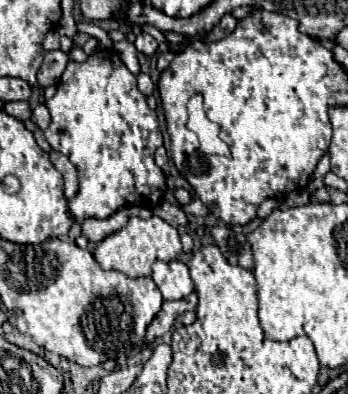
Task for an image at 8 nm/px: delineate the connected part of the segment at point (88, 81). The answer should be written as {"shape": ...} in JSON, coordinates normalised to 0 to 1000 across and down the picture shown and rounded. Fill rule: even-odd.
{"shape":[[[282,127],[253,142],[247,157],[195,157],[172,208],[161,244],[132,259],[144,279],[144,320],[126,335],[144,371],[161,386],[178,386],[201,401],[207,416],[224,426],[230,447],[230,482],[224,492],[195,508],[201,548],[213,558],[247,553],[310,553],[339,528],[391,518],[391,523],[431,523],[448,528],[477,487],[471,437],[443,411],[443,386],[466,371],[466,340],[454,325],[448,284],[425,274],[420,244],[391,218],[391,193],[356,168],[333,127]]]}

